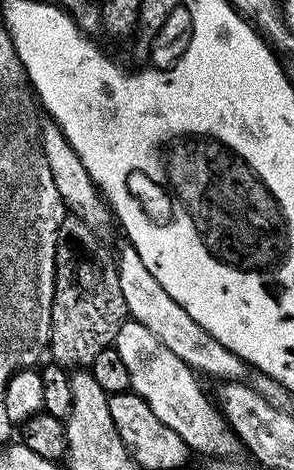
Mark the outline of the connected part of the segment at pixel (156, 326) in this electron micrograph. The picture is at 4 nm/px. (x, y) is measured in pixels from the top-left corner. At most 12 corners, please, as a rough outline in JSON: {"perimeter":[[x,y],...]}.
{"perimeter":[[137,249],[115,268],[128,316],[200,376],[248,378],[246,361],[201,329]]}

